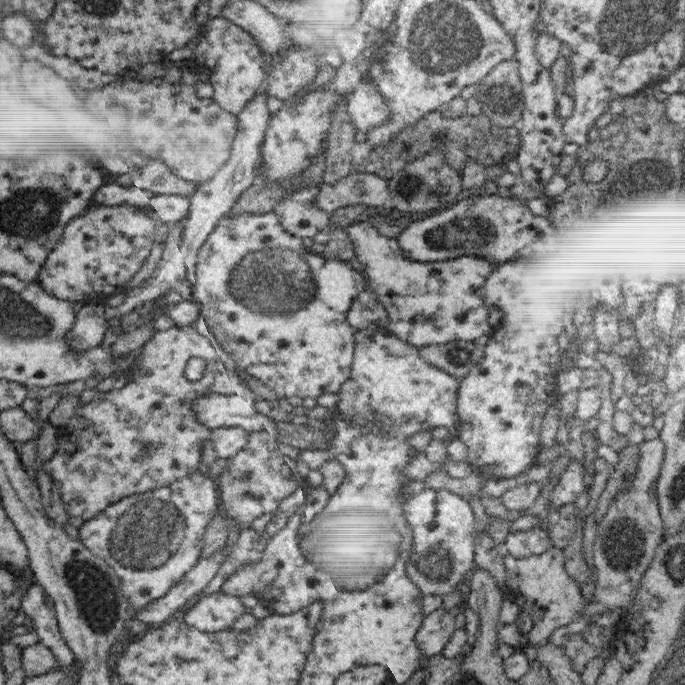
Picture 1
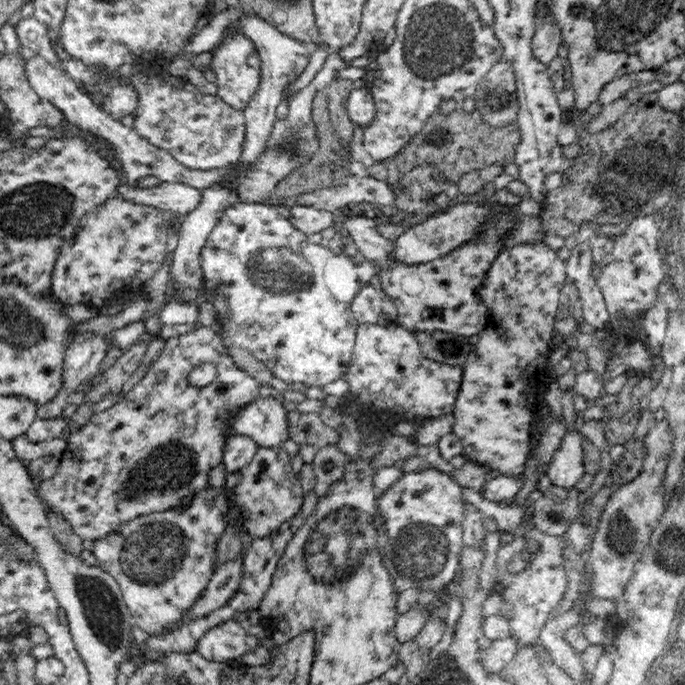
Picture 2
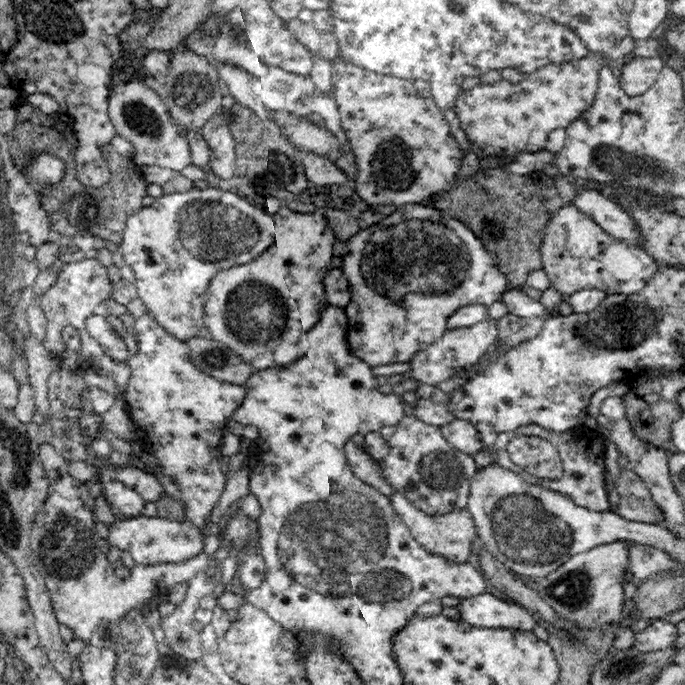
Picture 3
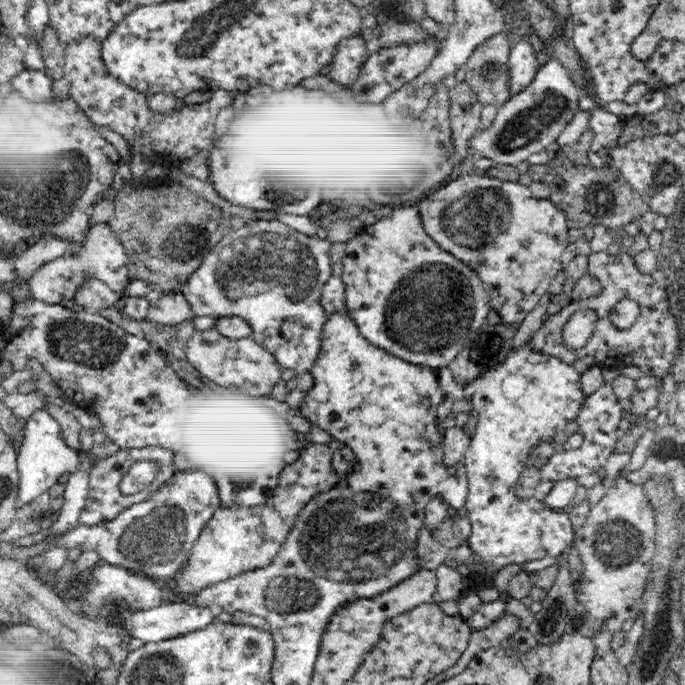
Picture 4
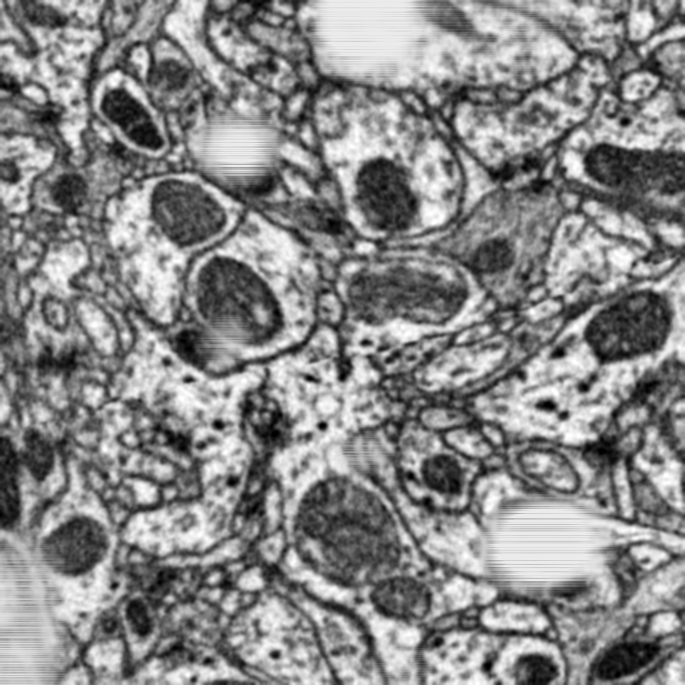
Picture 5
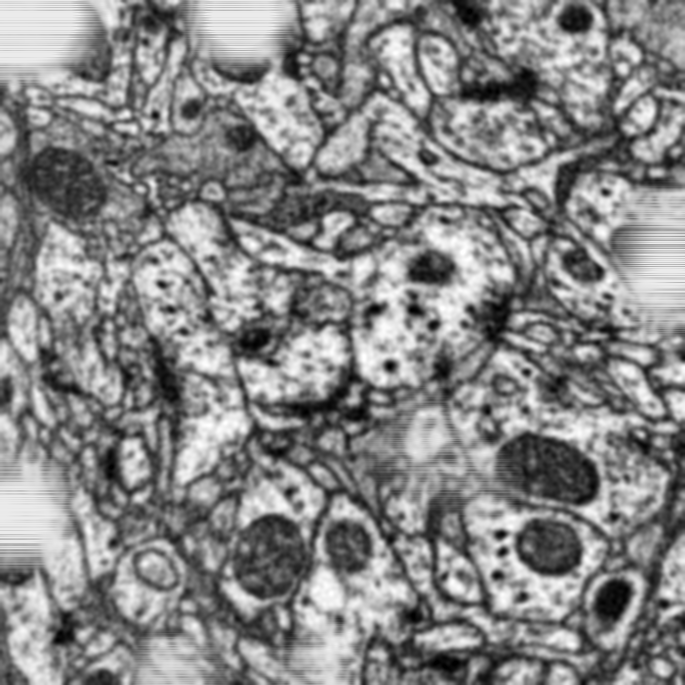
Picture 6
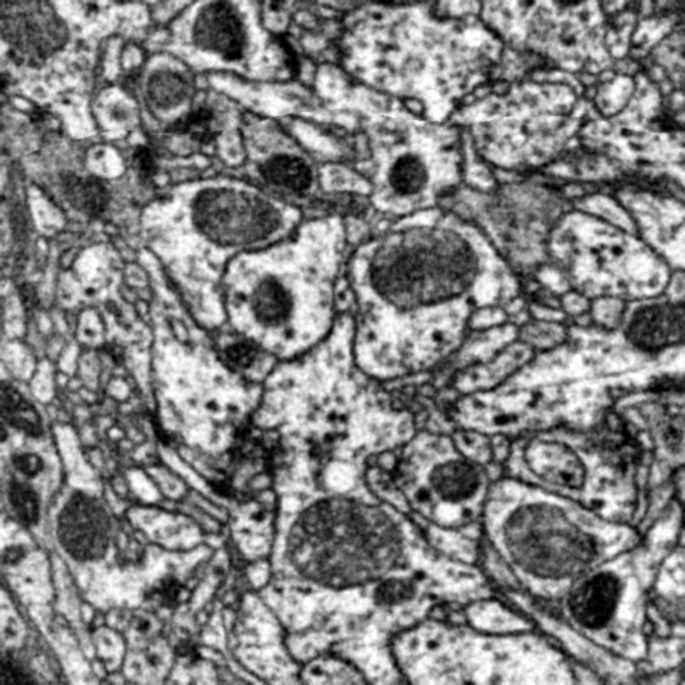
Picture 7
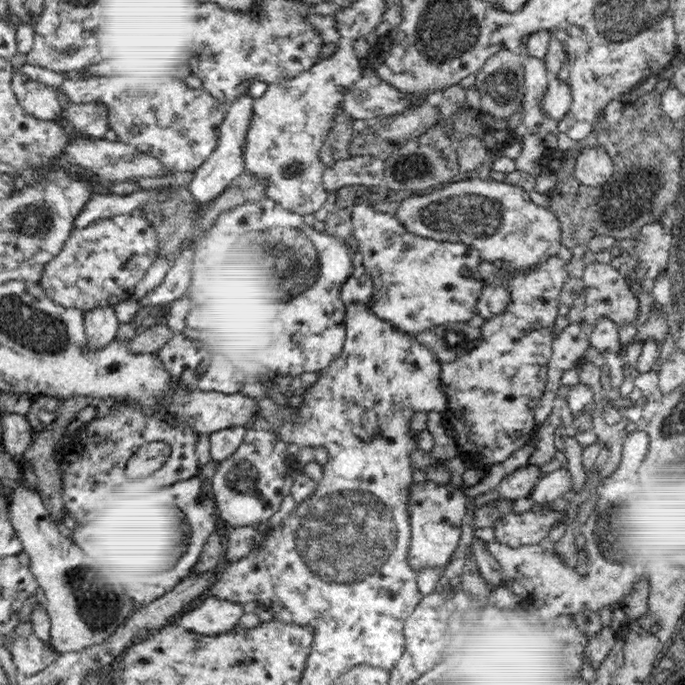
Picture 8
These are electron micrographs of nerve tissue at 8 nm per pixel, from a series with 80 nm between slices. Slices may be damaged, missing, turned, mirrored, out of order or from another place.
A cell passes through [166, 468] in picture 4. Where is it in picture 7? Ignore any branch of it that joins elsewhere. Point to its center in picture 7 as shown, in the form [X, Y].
[611, 459]

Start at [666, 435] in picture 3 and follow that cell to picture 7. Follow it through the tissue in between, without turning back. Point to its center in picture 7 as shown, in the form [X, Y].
[672, 435]

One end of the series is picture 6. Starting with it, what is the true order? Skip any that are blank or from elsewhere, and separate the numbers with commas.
6, 2, 1, 8, 7, 3, 5, 4

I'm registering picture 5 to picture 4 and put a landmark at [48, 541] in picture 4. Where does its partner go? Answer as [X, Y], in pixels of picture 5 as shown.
[645, 534]

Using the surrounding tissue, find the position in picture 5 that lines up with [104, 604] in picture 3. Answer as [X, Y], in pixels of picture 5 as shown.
[107, 596]

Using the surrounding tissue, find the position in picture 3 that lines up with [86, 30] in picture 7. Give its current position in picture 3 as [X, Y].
[106, 25]

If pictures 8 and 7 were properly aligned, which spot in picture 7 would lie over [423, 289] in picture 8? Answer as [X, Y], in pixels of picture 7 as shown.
[276, 303]

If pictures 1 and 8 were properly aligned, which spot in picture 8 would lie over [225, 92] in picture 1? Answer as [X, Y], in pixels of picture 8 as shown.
[210, 77]

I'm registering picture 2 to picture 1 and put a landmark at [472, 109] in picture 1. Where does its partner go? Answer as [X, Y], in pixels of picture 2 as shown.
[467, 110]

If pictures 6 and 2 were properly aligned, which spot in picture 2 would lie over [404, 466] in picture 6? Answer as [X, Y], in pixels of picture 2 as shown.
[292, 459]

